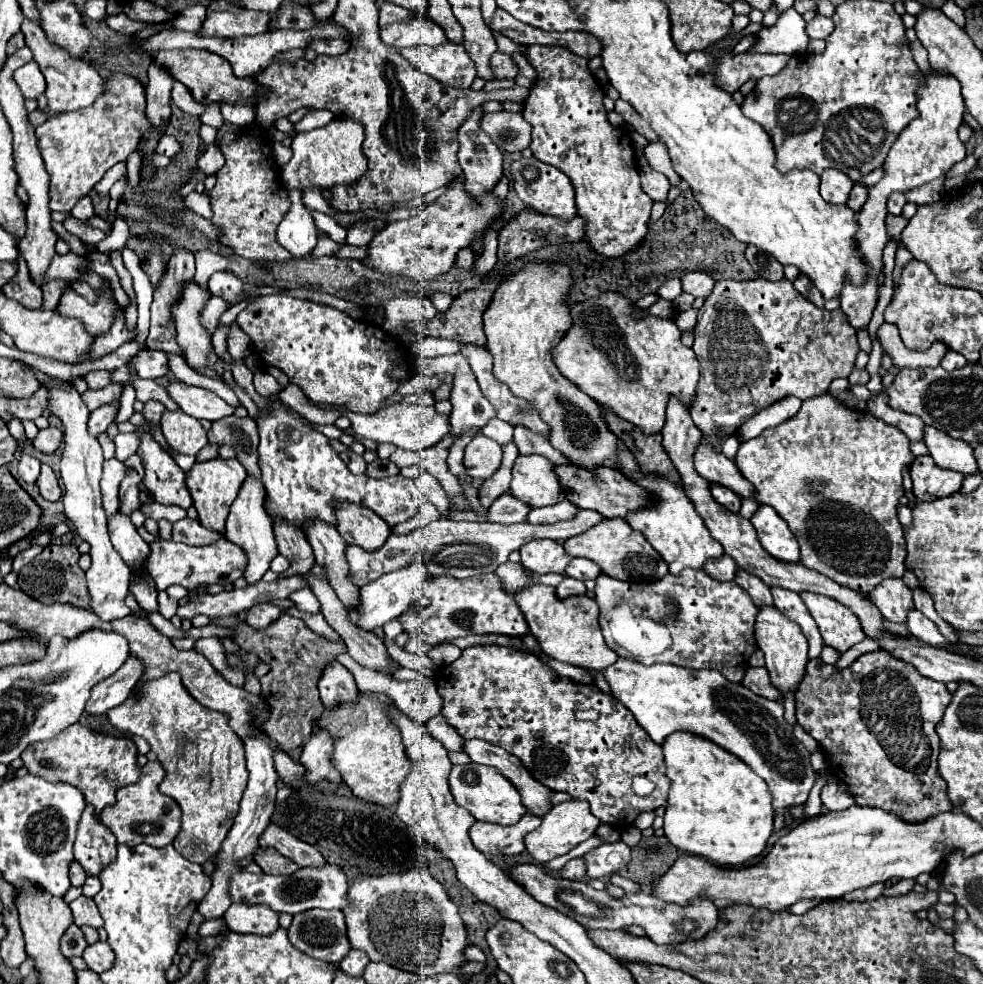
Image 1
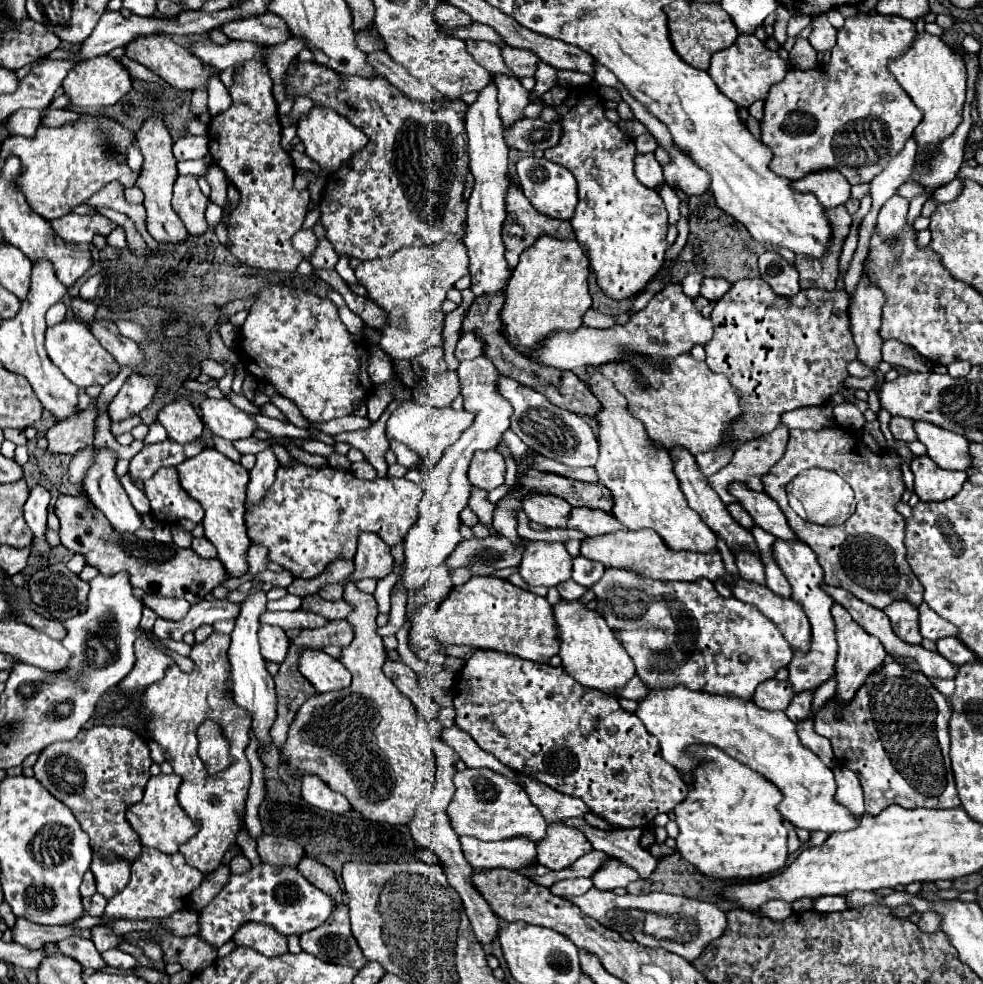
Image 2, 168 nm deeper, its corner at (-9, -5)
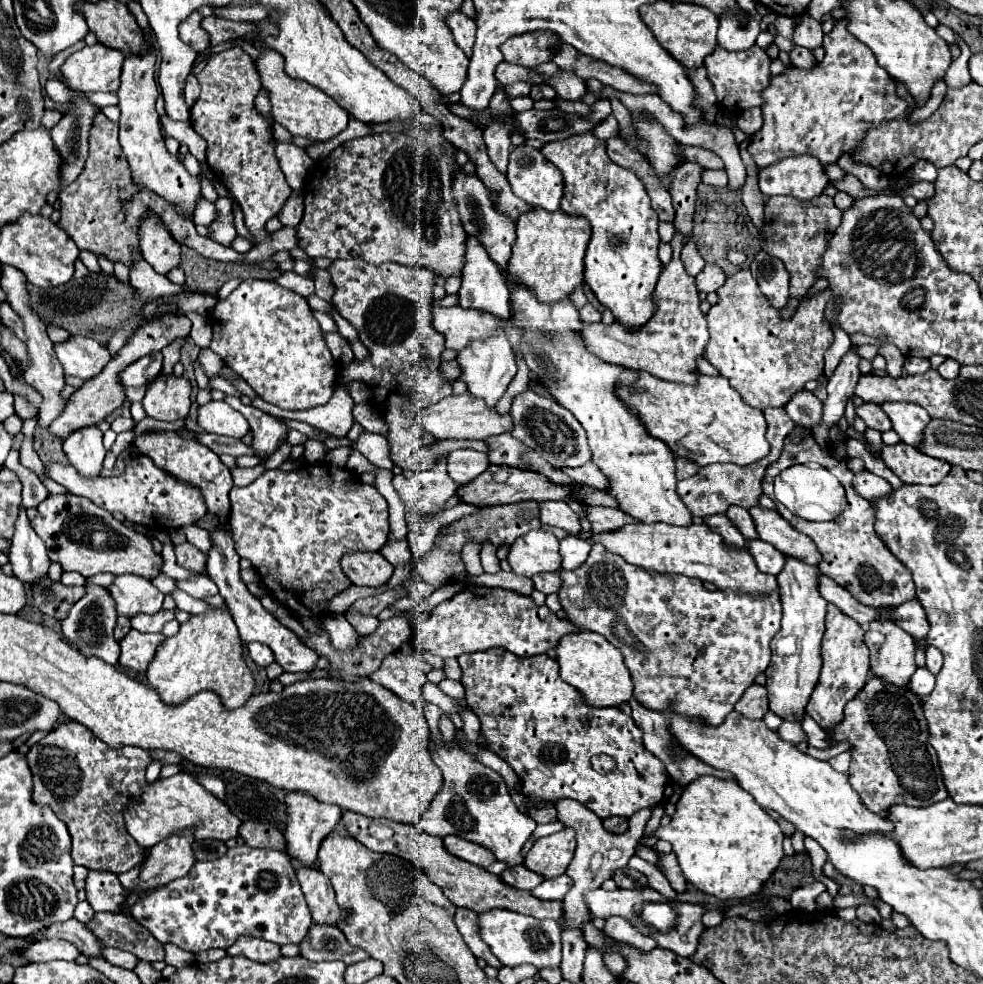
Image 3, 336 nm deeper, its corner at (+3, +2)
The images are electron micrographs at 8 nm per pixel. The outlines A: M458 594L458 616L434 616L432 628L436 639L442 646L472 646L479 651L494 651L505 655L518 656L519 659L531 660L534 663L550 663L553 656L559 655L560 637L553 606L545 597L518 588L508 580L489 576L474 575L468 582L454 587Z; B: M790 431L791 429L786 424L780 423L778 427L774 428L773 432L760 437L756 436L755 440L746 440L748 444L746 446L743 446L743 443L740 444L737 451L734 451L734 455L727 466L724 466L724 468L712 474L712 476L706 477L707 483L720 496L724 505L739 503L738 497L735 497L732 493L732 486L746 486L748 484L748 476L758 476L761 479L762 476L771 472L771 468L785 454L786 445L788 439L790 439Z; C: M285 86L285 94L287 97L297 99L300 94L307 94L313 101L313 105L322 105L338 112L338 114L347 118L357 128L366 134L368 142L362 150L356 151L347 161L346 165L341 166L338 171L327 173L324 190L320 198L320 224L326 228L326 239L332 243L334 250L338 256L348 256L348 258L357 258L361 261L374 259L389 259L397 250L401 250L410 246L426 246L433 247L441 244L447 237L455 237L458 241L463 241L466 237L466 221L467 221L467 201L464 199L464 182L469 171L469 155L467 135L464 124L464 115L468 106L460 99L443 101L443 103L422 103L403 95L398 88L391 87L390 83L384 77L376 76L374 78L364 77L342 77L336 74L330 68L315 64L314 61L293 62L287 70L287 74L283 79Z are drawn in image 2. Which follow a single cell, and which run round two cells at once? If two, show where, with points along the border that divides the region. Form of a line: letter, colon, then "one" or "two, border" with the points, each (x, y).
A: one
B: one
C: one

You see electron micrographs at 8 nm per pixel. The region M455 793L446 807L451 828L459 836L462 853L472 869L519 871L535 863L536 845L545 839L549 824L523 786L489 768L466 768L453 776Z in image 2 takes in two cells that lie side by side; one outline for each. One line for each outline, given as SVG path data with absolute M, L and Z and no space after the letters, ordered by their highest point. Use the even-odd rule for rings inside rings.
M466 768L453 776L455 793L446 807L451 828L457 836L471 836L483 842L509 839L528 839L538 843L545 839L549 824L542 811L534 806L523 786L489 768Z
M471 836L459 837L462 853L472 869L507 869L519 871L535 863L537 843L528 839L483 842Z

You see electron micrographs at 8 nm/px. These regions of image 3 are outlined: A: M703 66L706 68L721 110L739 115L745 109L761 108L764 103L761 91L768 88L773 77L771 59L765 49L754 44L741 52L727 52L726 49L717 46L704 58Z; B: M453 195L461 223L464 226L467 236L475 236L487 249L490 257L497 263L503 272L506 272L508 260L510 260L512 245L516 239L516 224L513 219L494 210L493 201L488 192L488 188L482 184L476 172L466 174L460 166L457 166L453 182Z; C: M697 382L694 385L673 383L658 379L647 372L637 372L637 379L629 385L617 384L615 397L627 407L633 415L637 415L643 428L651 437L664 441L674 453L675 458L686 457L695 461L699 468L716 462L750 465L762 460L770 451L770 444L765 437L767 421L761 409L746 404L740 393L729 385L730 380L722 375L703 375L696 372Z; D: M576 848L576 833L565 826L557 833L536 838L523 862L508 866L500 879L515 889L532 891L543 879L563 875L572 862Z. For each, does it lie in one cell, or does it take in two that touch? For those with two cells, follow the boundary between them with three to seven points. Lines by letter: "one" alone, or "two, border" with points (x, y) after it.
A: one
B: one
C: one
D: two, border (522, 863), (534, 872), (545, 878)

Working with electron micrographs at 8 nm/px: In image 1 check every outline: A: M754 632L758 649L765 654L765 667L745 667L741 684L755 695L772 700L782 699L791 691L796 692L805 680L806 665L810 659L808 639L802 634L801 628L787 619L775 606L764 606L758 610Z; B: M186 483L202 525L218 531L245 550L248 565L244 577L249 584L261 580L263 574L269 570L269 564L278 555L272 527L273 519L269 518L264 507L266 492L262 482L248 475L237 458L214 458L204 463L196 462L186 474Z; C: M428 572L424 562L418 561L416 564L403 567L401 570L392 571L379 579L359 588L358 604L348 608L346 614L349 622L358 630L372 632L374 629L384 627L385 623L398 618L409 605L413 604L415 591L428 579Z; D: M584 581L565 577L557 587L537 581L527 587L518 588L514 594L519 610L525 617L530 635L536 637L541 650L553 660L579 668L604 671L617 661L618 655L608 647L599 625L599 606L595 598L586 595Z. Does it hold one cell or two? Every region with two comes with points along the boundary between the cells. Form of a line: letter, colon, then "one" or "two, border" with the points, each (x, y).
A: two, border (765, 667), (769, 675), (769, 681), (777, 691), (779, 698)
B: two, border (247, 474), (236, 497), (230, 504), (222, 534)
C: one
D: two, border (556, 588), (556, 593), (561, 597), (574, 594), (585, 595)

